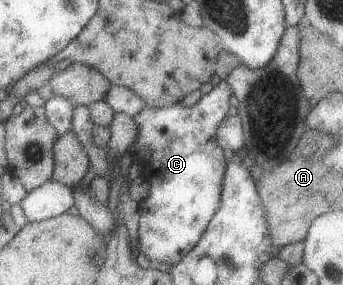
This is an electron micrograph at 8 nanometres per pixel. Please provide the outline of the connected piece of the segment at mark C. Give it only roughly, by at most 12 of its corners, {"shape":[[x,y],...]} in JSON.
{"shape":[[232,91],[132,116],[150,149],[139,252],[174,265],[219,207]]}

